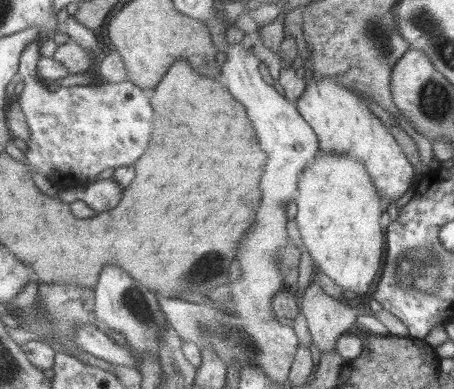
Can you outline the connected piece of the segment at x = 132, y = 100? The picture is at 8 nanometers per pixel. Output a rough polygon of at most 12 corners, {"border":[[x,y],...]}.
{"border":[[36,40],[19,59],[29,172],[87,186],[150,141],[130,81],[50,92]]}

